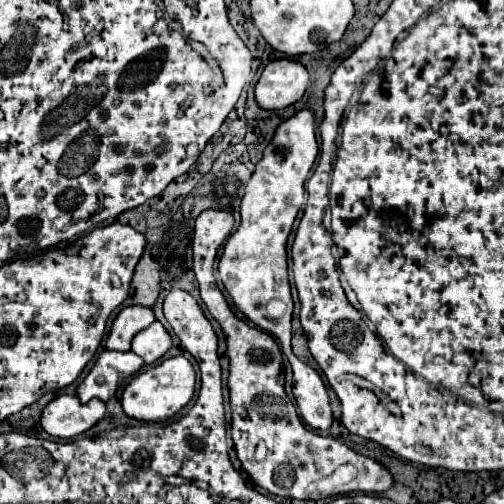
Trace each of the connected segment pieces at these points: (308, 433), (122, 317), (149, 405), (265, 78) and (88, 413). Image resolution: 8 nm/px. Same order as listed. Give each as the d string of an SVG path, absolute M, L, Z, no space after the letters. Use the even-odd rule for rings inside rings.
M205 210L205 212L201 212L199 214L199 218L197 218L197 222L195 222L195 234L193 234L193 272L195 272L195 276L197 276L197 282L199 282L199 294L201 294L201 300L205 302L205 306L207 306L207 310L211 312L211 316L219 322L219 326L221 326L221 330L225 332L225 336L227 336L227 358L229 358L229 378L227 378L227 386L229 386L229 402L231 402L231 416L233 416L233 422L231 422L231 438L233 438L233 442L235 442L235 450L237 450L237 458L239 458L239 462L241 462L241 466L243 466L243 470L251 476L251 480L259 486L259 488L263 488L263 490L267 490L269 494L275 494L275 496L285 496L285 498L299 498L299 500L321 500L321 498L331 498L331 496L339 496L339 494L349 494L349 492L365 492L365 494L379 494L379 492L385 492L385 490L389 490L391 486L393 486L393 476L389 474L389 470L385 468L385 466L381 466L379 462L375 462L375 460L371 460L371 458L367 458L367 456L361 456L361 454L357 454L357 452L353 452L351 448L347 448L345 444L341 444L339 440L335 440L335 438L331 438L331 436L321 436L321 434L317 434L317 432L313 432L313 430L309 430L309 428L305 428L303 426L303 422L299 420L299 416L297 416L297 412L295 412L295 406L293 406L293 402L289 400L289 396L285 394L285 386L283 386L283 380L285 380L285 372L283 372L283 354L281 354L281 350L279 350L279 344L275 342L275 338L271 336L271 334L267 334L267 332L261 332L259 328L251 328L251 326L247 326L243 320L239 320L233 312L231 312L231 308L229 308L229 304L227 304L227 300L225 300L225 296L221 294L221 290L217 288L217 284L215 284L215 276L213 276L213 262L215 262L215 256L217 256L217 250L219 250L219 246L227 240L227 236L231 234L231 228L233 228L233 216L229 214L229 212L225 212L225 210ZM345 464L351 464L351 466L355 466L355 474L353 474L353 478L347 478L347 480L339 480L339 476L337 476L337 470L341 468L341 466L345 466Z
M127 306L113 320L113 326L111 326L111 332L109 332L109 338L107 338L105 346L109 350L127 352L127 350L131 350L133 336L139 330L151 326L153 322L155 322L155 314L153 314L151 308L145 308L145 306Z
M185 356L163 360L159 366L151 366L137 374L121 394L121 406L127 416L143 422L163 422L175 416L183 406L191 402L195 394L195 370Z
M281 58L265 66L257 86L255 100L265 110L281 110L303 98L309 86L309 72L303 64Z
M57 396L41 412L41 428L55 438L73 438L93 428L105 414L101 400L81 404L77 396Z

